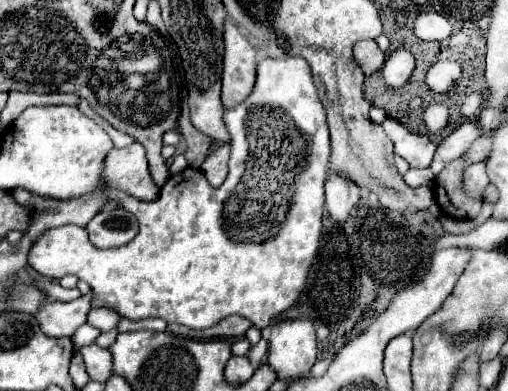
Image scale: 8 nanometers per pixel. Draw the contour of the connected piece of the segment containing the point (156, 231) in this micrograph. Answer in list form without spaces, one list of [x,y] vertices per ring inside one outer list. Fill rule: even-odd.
[[[290,56],[284,60],[276,60],[276,58],[264,58],[258,62],[258,70],[256,70],[256,84],[252,94],[240,102],[238,106],[224,110],[224,124],[230,132],[230,142],[232,142],[232,156],[230,156],[230,172],[226,182],[220,188],[212,188],[208,184],[208,180],[204,178],[200,170],[187,167],[182,174],[170,176],[170,180],[162,186],[158,200],[154,202],[140,202],[138,198],[132,198],[128,194],[120,194],[120,192],[112,192],[110,198],[120,198],[122,206],[128,212],[132,212],[140,224],[140,232],[138,236],[128,244],[128,246],[120,246],[120,248],[108,248],[108,250],[100,250],[96,246],[90,244],[88,234],[84,228],[78,226],[64,226],[64,228],[50,228],[44,230],[40,234],[40,238],[32,244],[30,252],[28,252],[28,264],[40,272],[42,276],[48,278],[62,278],[66,274],[74,274],[80,280],[88,282],[92,292],[94,292],[94,302],[92,306],[106,306],[116,310],[120,316],[126,316],[130,320],[142,320],[142,318],[162,318],[166,322],[176,322],[182,326],[188,326],[192,330],[204,330],[204,328],[212,328],[214,324],[218,324],[222,318],[238,314],[248,318],[256,328],[264,328],[272,318],[280,316],[286,308],[290,308],[300,292],[304,290],[306,284],[306,276],[308,276],[308,268],[314,260],[314,254],[318,250],[320,244],[320,234],[322,234],[322,204],[324,204],[324,178],[326,178],[326,170],[328,170],[328,158],[330,158],[330,140],[328,140],[328,128],[326,128],[326,116],[324,116],[324,106],[318,100],[314,82],[312,82],[312,74],[310,74],[310,66],[304,58],[300,56]]]

